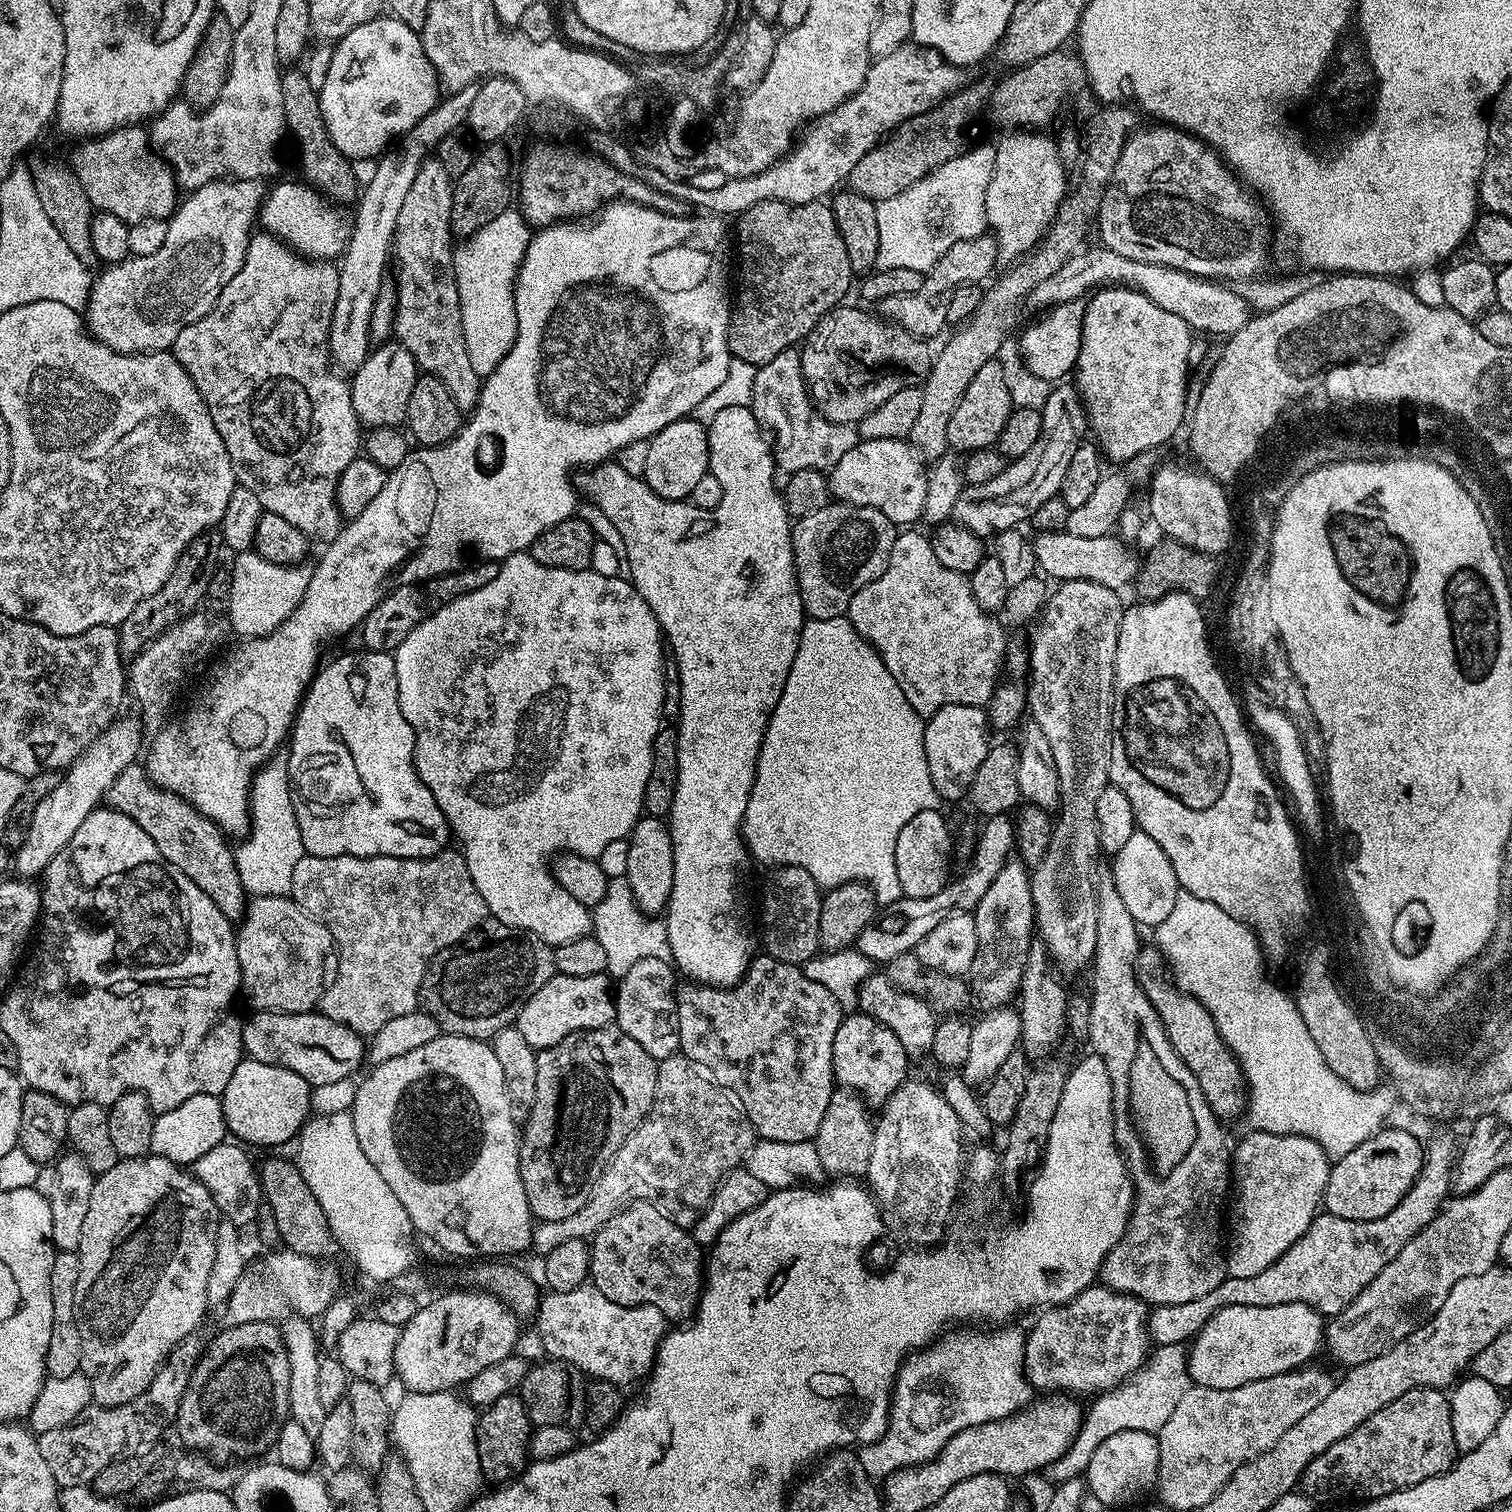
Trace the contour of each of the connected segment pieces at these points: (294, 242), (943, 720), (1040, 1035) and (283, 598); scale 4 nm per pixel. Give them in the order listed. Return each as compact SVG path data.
M303 182L280 184L277 188L267 189L258 224L265 233L284 241L293 252L305 258L331 261L339 257L348 244L350 224L347 219L344 221L340 212L343 211L339 207L333 206Z
M975 704L942 706L934 715L927 717L924 726L926 766L930 766L930 782L934 782L934 790L941 801L963 801L967 797L974 774L978 774L978 766L982 766L990 747L988 732L988 713Z
M1034 942L1030 946L1028 951L1028 957L1026 958L1026 970L1022 974L1022 982L1020 983L1020 990L1018 993L1018 1011L1020 1013L1020 1044L1022 1045L1022 1051L1025 1056L1031 1058L1033 1061L1040 1060L1043 1056L1048 1056L1056 1047L1060 1044L1060 1039L1063 1038L1064 1032L1066 1036L1066 1029L1068 1028L1068 1006L1070 1003L1069 993L1064 993L1064 988L1059 984L1057 973L1054 971L1053 965L1050 963L1050 957L1048 954L1048 947L1043 944L1043 942Z
M237 552L231 561L232 585L230 586L230 602L226 611L227 623L237 632L237 637L251 638L268 636L293 610L302 602L306 594L306 586L312 577L311 571L304 566L278 566L274 562L266 562L256 553Z

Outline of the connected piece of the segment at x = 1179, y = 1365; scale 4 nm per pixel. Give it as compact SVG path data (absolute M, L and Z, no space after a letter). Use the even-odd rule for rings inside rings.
M1162 1344L1151 1349L1147 1361L1128 1377L1118 1388L1099 1393L1092 1404L1092 1409L1087 1409L1083 1417L1080 1433L1072 1443L1066 1455L1055 1460L1050 1465L1053 1481L1083 1477L1088 1471L1090 1458L1114 1434L1122 1430L1146 1430L1159 1433L1166 1422L1170 1422L1170 1414L1174 1414L1178 1402L1182 1402L1182 1394L1193 1387L1192 1376L1188 1373L1188 1353L1184 1344Z

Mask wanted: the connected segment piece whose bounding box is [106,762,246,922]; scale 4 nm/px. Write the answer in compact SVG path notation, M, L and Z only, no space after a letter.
M133 762L114 778L114 782L108 788L106 795L106 804L109 808L117 808L122 814L134 818L146 834L150 834L150 839L154 841L154 846L158 846L158 854L170 862L222 914L227 920L240 922L246 916L246 893L242 886L242 878L236 869L236 860L233 851L224 845L225 835L216 827L212 820L197 812L191 804L187 804L181 796L176 796L172 792L166 791L165 788L158 787L148 778L148 773L143 767L139 768L139 763Z

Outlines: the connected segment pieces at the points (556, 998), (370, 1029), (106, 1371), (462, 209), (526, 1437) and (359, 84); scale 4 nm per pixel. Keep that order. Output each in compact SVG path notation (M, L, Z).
M559 974L551 976L546 986L531 996L526 1006L522 1006L516 1015L514 1027L537 1050L562 1042L566 1034L609 1027L616 1019L616 1002L613 985L608 985L608 979L607 975L590 978L570 978Z
M445 850L437 856L426 858L394 858L393 856L310 856L305 854L294 866L294 878L292 879L291 899L296 901L299 908L303 908L308 915L319 920L326 926L328 935L331 936L334 945L334 960L336 956L336 977L331 977L330 983L325 987L324 993L320 995L319 1011L329 1016L334 1022L345 1024L355 1032L371 1034L382 1030L386 1022L391 1022L401 1014L410 1014L417 1011L420 1004L420 987L422 978L426 974L429 962L439 952L460 943L465 936L475 932L477 928L485 923L489 915L486 902L482 902L482 894L478 894L478 886L470 878L468 867L464 865L464 857L459 851Z
M149 1154L133 1160L117 1159L113 1168L95 1177L90 1194L90 1210L86 1213L86 1223L82 1226L82 1242L78 1249L80 1273L78 1286L74 1290L78 1335L82 1337L80 1372L88 1379L89 1390L95 1403L109 1408L122 1402L130 1402L130 1398L138 1398L138 1394L142 1394L142 1390L150 1386L154 1374L160 1369L164 1359L171 1354L172 1349L197 1331L195 1328L203 1322L204 1312L209 1311L206 1282L210 1282L210 1266L214 1266L217 1223L216 1203L210 1192L196 1180L187 1167L170 1162L161 1156Z
M488 142L484 148L472 157L472 165L466 174L455 177L452 185L452 234L456 238L467 238L477 232L486 222L492 222L498 214L502 214L510 207L514 188L508 185L508 179L513 179L514 164L508 157L505 145L500 142Z
M509 1394L498 1398L490 1407L479 1413L476 1421L476 1445L478 1462L485 1481L503 1486L509 1480L515 1480L530 1463L530 1437L534 1425L528 1418L526 1406L519 1395Z
M384 14L381 15L379 19L366 21L362 26L358 26L356 31L341 36L339 40L335 41L333 48L336 49L327 57L330 62L330 70L326 70L326 78L318 90L320 94L321 114L326 122L326 130L334 142L334 146L338 146L340 153L347 156L351 161L357 160L358 158L370 158L371 156L379 157L393 141L403 137L404 133L409 132L419 120L426 118L426 114L430 114L430 110L434 110L442 99L440 89L442 81L440 77L436 75L436 67L432 65L430 58L426 58L426 50L420 41L419 31L410 26L406 26L402 21L393 18L391 15Z

